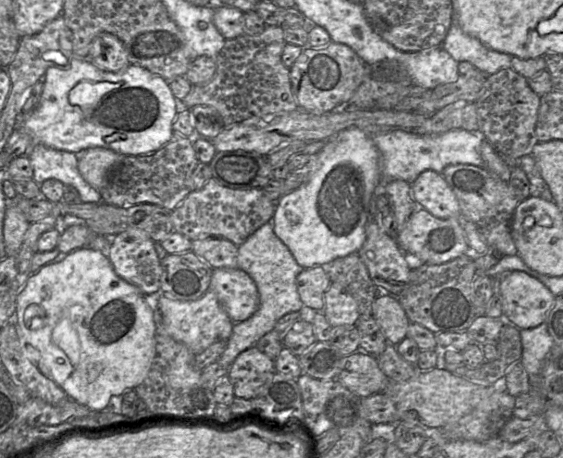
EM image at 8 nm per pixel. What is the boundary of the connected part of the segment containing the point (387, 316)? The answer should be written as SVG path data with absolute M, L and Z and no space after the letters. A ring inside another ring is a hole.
M389 294L376 297L372 307L372 316L388 343L397 345L407 337L410 321L395 296Z

